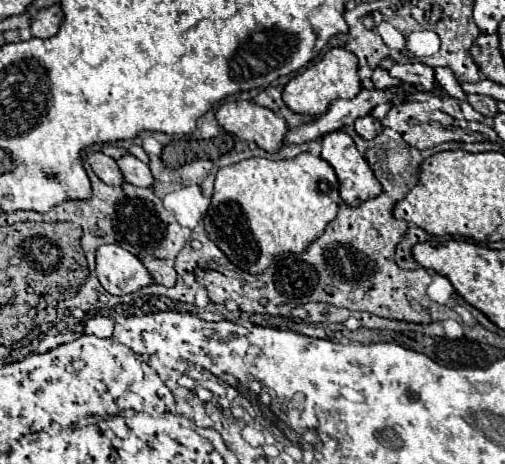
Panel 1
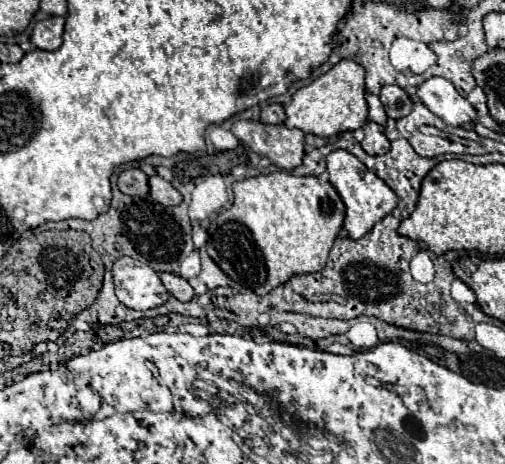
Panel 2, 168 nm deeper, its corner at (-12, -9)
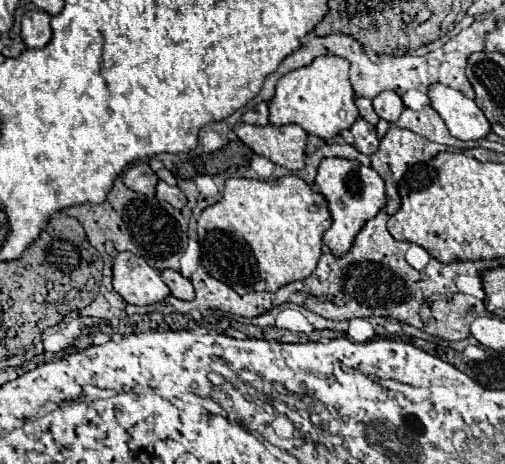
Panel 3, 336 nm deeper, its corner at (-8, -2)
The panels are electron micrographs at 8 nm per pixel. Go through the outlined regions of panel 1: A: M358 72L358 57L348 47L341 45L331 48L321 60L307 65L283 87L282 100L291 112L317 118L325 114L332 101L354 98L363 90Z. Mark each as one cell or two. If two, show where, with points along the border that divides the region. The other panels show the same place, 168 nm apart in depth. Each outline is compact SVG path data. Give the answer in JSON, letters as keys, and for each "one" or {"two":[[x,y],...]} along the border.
{"A":"one"}

